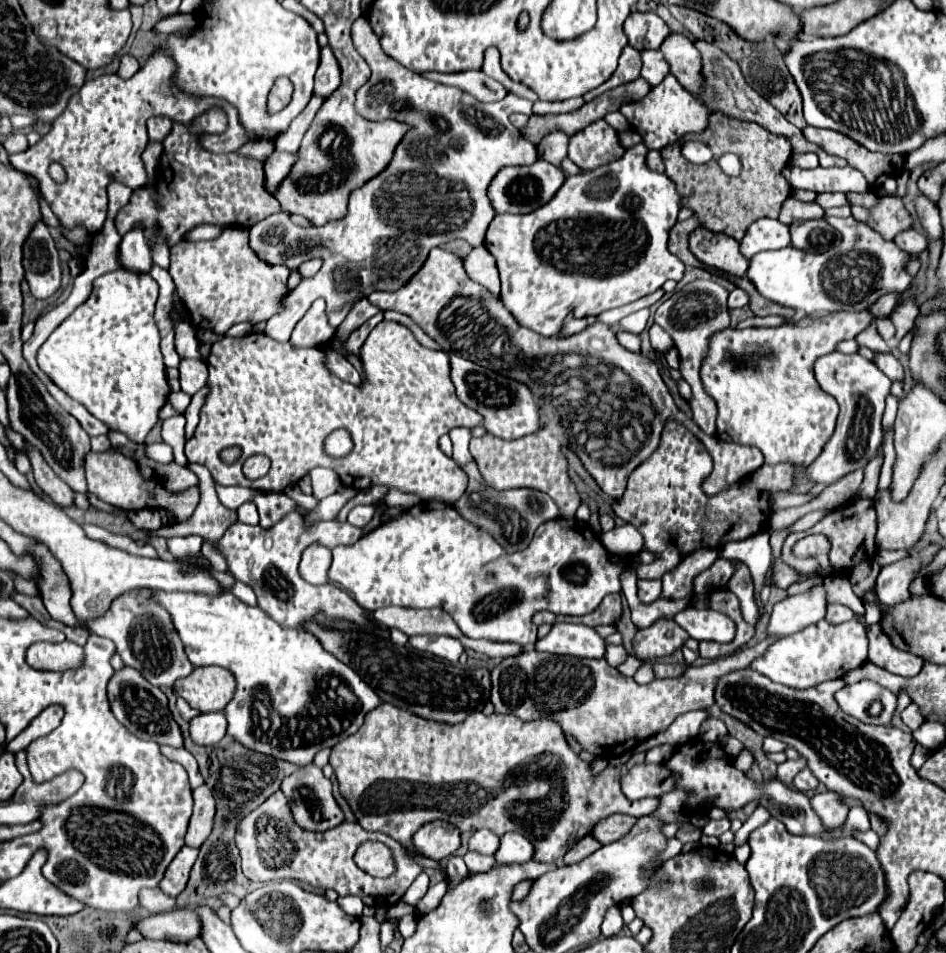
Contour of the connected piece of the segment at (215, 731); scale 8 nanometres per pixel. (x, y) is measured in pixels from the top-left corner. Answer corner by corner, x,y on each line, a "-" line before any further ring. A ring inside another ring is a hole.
200,713
190,719
190,737
196,745
216,745
226,735
226,717
218,713

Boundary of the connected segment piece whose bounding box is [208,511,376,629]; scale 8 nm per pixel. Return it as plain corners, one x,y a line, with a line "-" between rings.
286,513
278,523
270,529
260,525
232,523
226,533
218,541
208,541
216,551
220,551
228,563
228,571
242,583
250,585
258,597
258,607
268,613
278,625
290,629
304,629
304,625
316,617
320,625
328,625
328,621
350,621
364,627
376,627
376,623
368,617
368,611
362,609
346,591
336,585
310,585
298,575
300,555
310,543
322,543
328,549
336,545
350,545
362,537
362,529
352,527
350,523
338,521
314,521
312,525
300,513

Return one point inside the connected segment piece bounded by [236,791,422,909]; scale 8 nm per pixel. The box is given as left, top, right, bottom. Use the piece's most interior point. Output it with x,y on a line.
273,847

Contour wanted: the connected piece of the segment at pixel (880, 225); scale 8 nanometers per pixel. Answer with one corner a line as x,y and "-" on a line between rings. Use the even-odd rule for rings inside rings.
878,195
874,207
870,207
870,209
852,207
852,217
870,225
886,241
892,241
898,231
912,227
912,219
910,219
908,211
904,209
902,199
890,197
890,195

